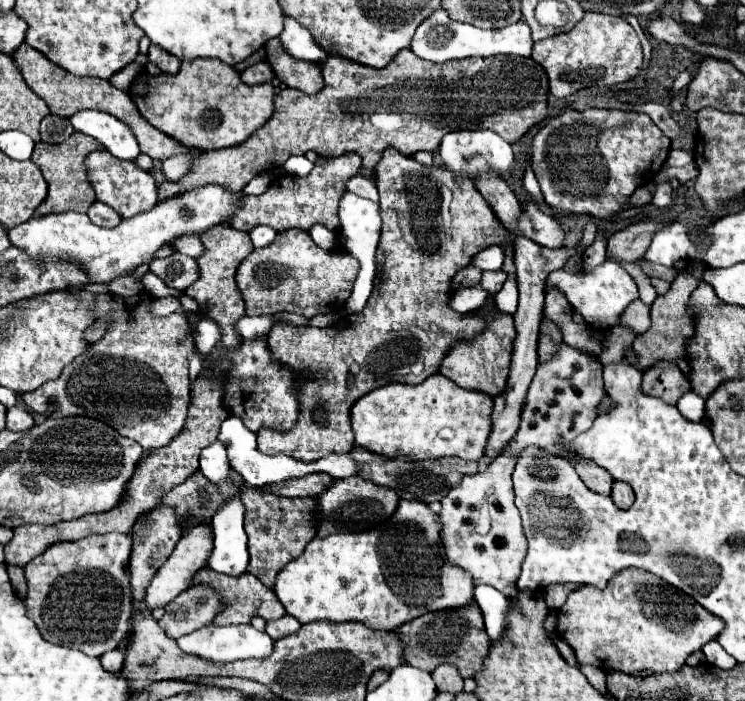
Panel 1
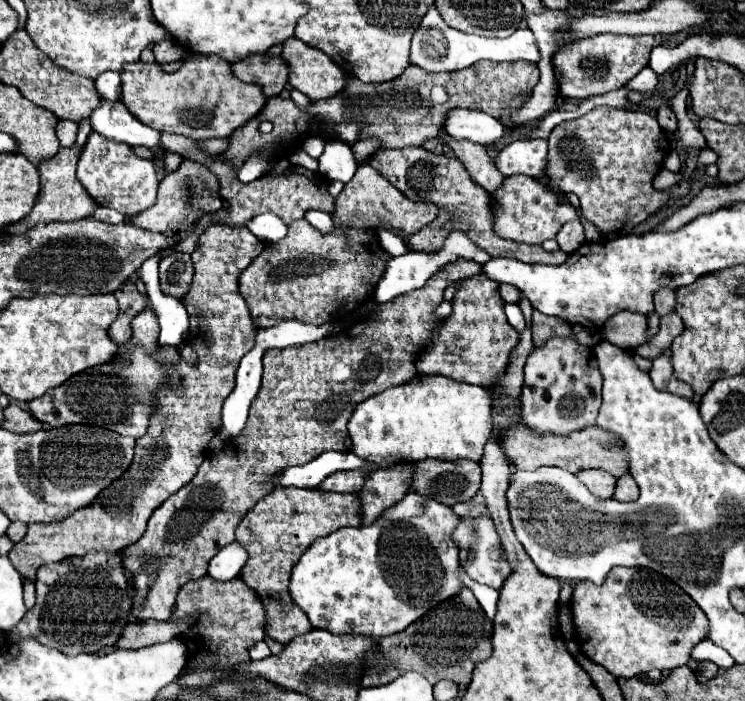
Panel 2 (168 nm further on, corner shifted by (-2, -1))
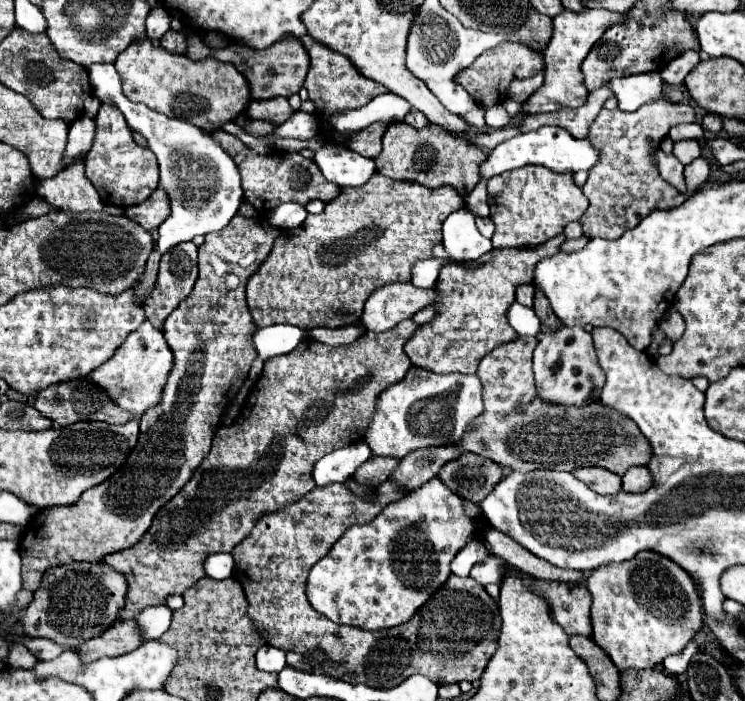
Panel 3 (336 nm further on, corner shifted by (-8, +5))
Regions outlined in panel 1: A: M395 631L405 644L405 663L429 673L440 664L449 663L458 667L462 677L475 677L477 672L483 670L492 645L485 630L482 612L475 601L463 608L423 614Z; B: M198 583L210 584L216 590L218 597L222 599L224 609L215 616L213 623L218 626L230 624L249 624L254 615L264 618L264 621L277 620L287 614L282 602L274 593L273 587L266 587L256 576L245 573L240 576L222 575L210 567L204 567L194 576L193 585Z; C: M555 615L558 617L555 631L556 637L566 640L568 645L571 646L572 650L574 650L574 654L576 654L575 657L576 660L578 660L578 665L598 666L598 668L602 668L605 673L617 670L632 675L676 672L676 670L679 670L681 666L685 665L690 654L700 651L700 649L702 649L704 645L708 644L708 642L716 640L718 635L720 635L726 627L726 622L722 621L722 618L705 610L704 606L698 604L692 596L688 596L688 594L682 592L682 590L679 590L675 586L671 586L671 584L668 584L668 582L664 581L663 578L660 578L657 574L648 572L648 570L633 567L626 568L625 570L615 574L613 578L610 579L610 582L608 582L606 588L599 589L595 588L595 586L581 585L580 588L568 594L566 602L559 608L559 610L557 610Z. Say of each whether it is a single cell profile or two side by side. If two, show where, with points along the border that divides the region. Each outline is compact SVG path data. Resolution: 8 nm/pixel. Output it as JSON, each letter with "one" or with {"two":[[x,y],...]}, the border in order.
{"A":"one","B":"one","C":"one"}

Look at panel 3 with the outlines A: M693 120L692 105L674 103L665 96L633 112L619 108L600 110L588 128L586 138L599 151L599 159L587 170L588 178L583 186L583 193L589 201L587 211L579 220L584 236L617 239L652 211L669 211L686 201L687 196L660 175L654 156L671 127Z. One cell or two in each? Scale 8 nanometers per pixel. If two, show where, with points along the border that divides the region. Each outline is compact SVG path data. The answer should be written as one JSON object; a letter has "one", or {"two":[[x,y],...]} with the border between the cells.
{"A":"one"}

